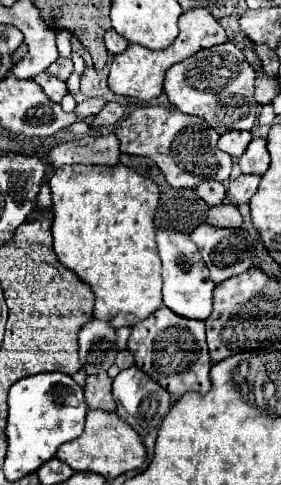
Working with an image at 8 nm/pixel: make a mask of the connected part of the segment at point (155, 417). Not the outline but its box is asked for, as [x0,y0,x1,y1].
[112,367,170,435]

